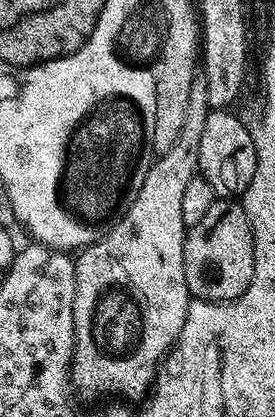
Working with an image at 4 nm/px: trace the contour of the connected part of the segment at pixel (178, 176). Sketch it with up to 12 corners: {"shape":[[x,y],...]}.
{"shape":[[207,79],[124,218],[75,254],[70,381],[147,394],[190,304]]}

